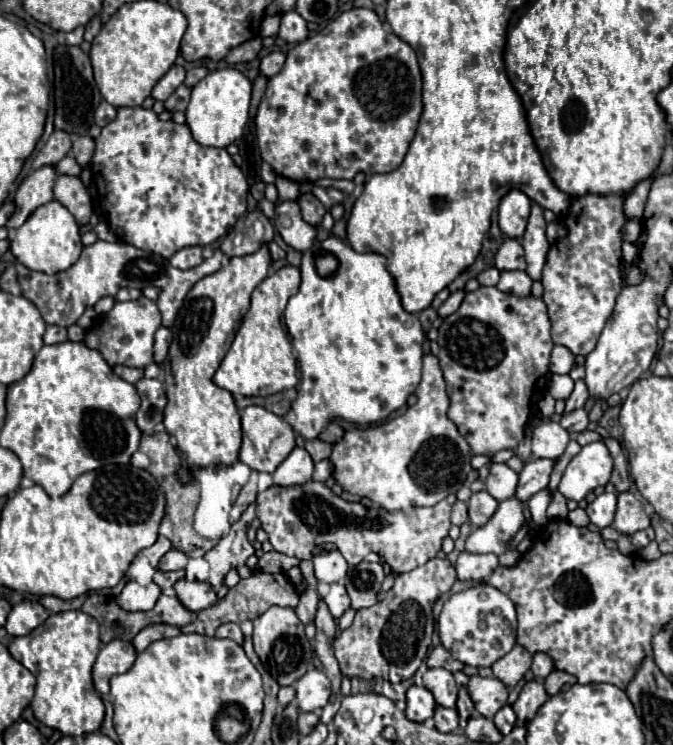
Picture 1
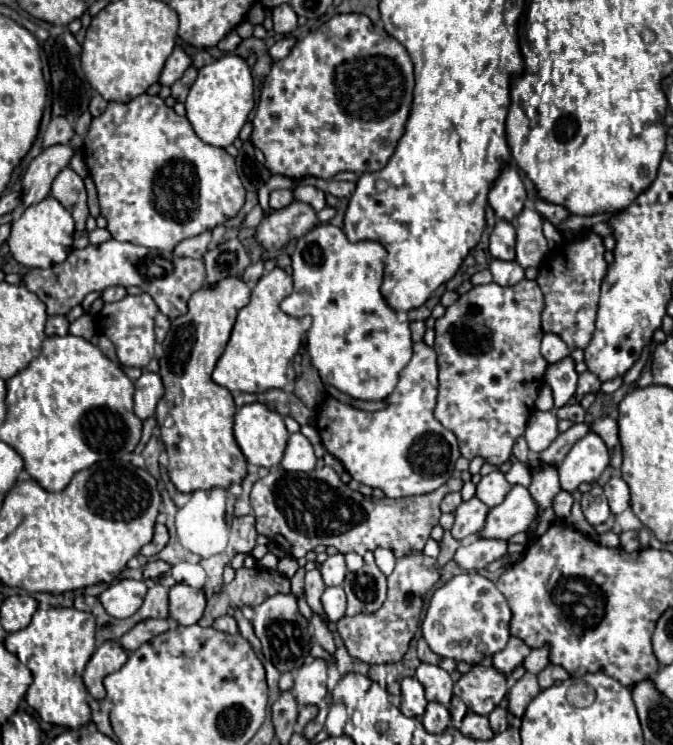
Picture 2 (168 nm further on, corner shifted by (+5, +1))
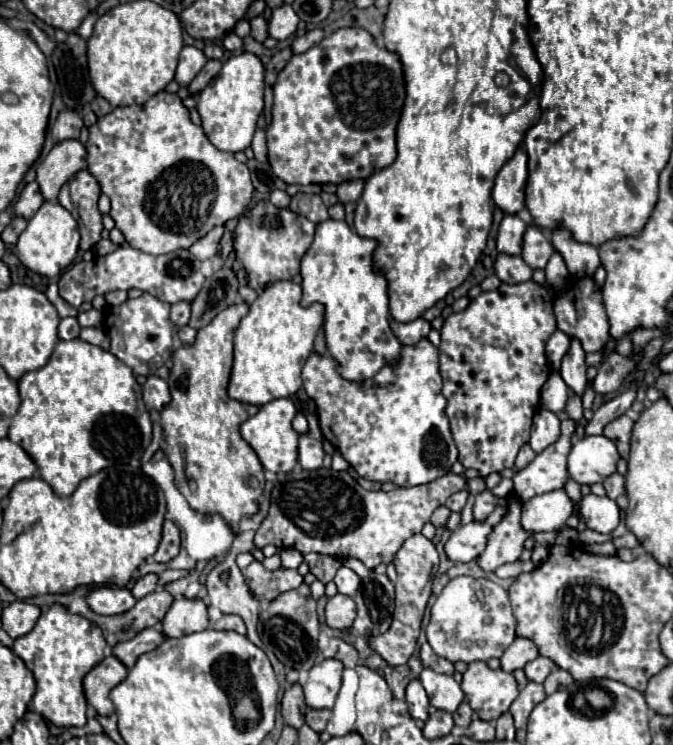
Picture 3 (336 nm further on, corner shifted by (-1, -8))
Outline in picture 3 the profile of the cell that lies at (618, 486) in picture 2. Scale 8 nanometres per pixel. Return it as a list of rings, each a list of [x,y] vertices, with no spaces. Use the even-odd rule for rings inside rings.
[[[613,473],[611,477],[607,477],[607,481],[603,483],[603,487],[607,491],[607,497],[615,501],[619,495],[625,493],[625,479],[619,473]]]

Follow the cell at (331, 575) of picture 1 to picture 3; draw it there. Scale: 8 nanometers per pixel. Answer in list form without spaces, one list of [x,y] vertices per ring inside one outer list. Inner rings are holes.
[[[339,567],[339,571],[337,571],[333,581],[337,585],[337,591],[341,595],[349,595],[349,597],[355,595],[355,591],[357,591],[357,587],[361,583],[361,579],[351,569],[347,569],[347,567]]]

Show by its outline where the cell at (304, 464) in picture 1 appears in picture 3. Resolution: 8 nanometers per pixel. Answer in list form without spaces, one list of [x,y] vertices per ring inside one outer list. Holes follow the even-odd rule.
[[[307,415],[309,421],[309,433],[299,437],[299,465],[305,471],[317,471],[323,463],[323,447],[321,447],[321,431],[319,421],[315,415]]]

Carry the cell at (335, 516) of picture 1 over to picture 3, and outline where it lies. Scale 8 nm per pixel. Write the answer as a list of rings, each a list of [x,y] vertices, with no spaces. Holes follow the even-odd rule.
[[[295,467],[291,473],[287,475],[279,475],[277,485],[271,491],[271,505],[269,505],[269,513],[263,519],[261,527],[257,529],[255,535],[255,545],[259,549],[263,549],[265,545],[275,545],[279,549],[297,549],[301,555],[307,553],[321,553],[321,555],[333,555],[339,559],[347,559],[347,557],[355,557],[359,559],[365,567],[373,569],[379,563],[391,563],[395,551],[399,549],[399,545],[409,539],[415,533],[421,533],[423,525],[429,523],[431,513],[445,505],[445,501],[457,493],[465,489],[465,479],[461,475],[449,473],[447,477],[441,477],[439,481],[433,481],[431,485],[421,485],[419,489],[393,489],[389,493],[383,491],[365,491],[355,479],[351,479],[351,475],[347,471],[343,473],[333,473],[331,469],[317,469],[315,473],[307,473],[301,471],[299,467]]]

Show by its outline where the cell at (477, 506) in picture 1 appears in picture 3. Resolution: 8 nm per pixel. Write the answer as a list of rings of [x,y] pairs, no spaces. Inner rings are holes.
[[[495,509],[487,519],[483,521],[471,521],[467,525],[461,525],[457,531],[451,533],[449,541],[445,543],[445,553],[453,563],[467,563],[477,559],[485,545],[491,529],[505,517],[505,509]]]

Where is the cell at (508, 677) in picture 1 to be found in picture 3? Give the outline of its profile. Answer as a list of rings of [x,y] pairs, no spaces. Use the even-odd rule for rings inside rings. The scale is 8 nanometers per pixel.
[[[517,637],[503,653],[501,657],[501,669],[507,673],[513,673],[515,669],[523,669],[529,661],[537,659],[539,653],[535,649],[535,643],[523,637]]]

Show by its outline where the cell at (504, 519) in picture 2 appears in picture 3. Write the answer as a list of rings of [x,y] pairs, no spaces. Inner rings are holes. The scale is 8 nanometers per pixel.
[[[563,489],[551,491],[523,503],[521,527],[531,535],[559,531],[571,513],[573,513],[573,503],[565,495],[565,491]]]

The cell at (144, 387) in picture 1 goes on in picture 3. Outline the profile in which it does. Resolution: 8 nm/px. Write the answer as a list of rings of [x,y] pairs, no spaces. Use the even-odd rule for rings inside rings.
[[[157,375],[147,377],[147,381],[143,385],[143,401],[145,401],[149,413],[161,411],[171,401],[167,383],[161,377],[157,377]]]

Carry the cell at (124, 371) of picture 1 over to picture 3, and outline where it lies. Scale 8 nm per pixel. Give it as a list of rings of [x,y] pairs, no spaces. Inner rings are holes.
[[[89,327],[89,329],[81,329],[81,335],[79,335],[83,341],[91,343],[91,345],[97,345],[105,351],[109,351],[109,337],[103,329],[97,329],[97,327]]]

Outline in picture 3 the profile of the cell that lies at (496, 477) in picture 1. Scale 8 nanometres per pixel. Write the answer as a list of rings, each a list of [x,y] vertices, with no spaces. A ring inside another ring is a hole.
[[[489,489],[483,491],[483,493],[479,493],[479,495],[475,497],[475,507],[473,507],[473,515],[475,515],[475,519],[481,521],[481,519],[487,517],[497,505],[501,505],[501,507],[507,509],[507,499],[505,499],[505,497],[497,497],[497,495],[493,495]]]

